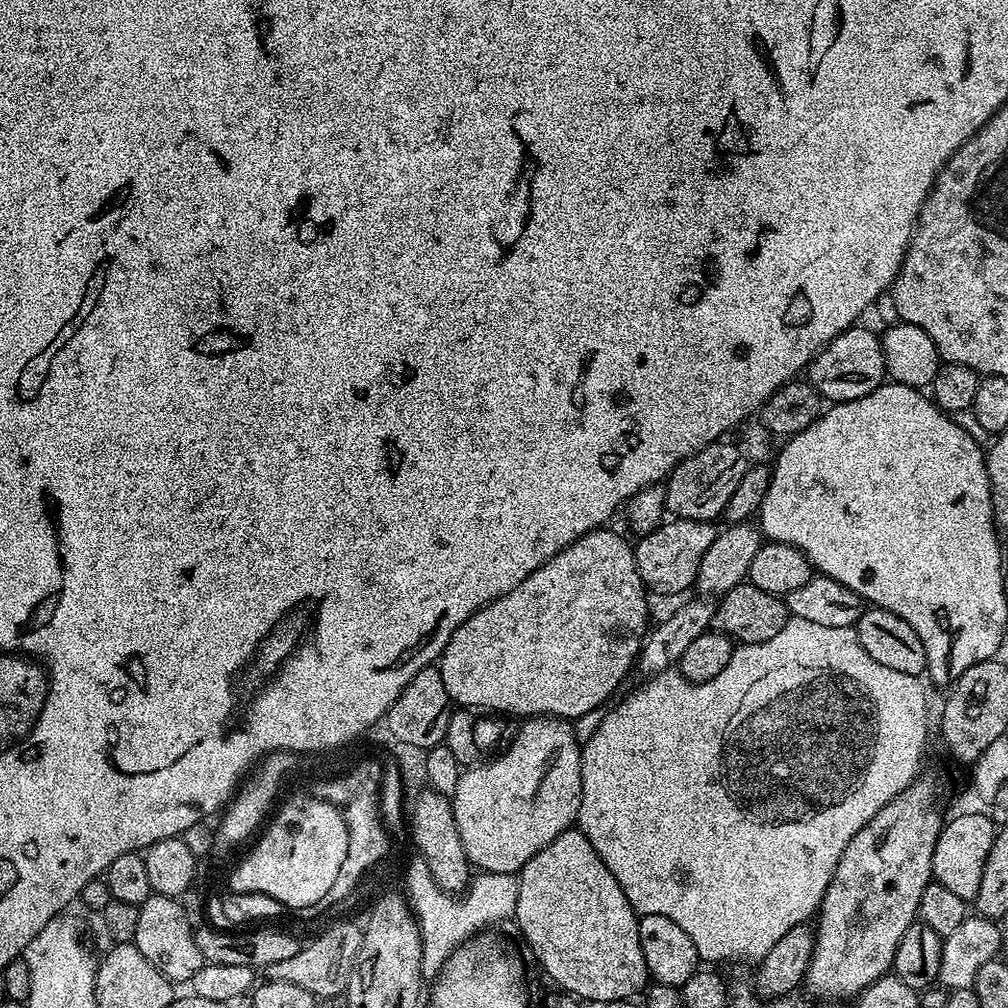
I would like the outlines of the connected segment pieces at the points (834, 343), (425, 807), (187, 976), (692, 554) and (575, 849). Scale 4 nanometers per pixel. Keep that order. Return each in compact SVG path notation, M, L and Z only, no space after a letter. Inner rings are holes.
M853 326L838 334L821 348L806 369L807 383L811 384L828 402L853 400L870 394L885 383L884 346L879 335L868 328Z
M423 790L410 804L410 832L415 851L425 860L430 868L430 875L442 891L460 894L467 889L470 881L470 863L459 838L458 823L455 822L454 810L449 797L441 792Z
M153 894L146 898L144 904L139 905L139 910L138 930L134 941L136 948L142 950L149 962L154 962L154 966L167 980L192 981L194 974L198 974L198 970L204 965L204 959L198 950L195 931L190 922L186 922L186 914L179 899Z
M672 518L669 521L669 524L666 524L667 522L661 523L655 531L643 533L638 539L640 541L635 541L634 544L636 569L642 578L645 589L649 593L657 592L660 596L676 596L679 592L684 592L687 588L691 589L695 585L696 575L702 562L702 554L706 554L706 550L710 550L710 542L716 540L718 531L717 525L711 520Z
M567 830L558 834L544 849L538 850L529 861L526 861L524 867L519 870L518 877L520 885L518 886L518 902L514 923L516 922L517 926L520 927L520 932L524 935L524 940L528 943L533 958L540 963L541 970L560 987L561 993L581 1002L587 1002L587 1000L604 1002L609 998L632 998L635 997L635 992L640 994L645 991L650 977L646 958L642 954L642 942L638 938L638 926L640 925L638 914L630 906L626 894L622 894L622 886L618 886L618 878L614 878L614 874L610 874L610 870L606 870L606 862L600 857L598 850L594 850L594 846L590 844L590 838L586 838L578 830Z

